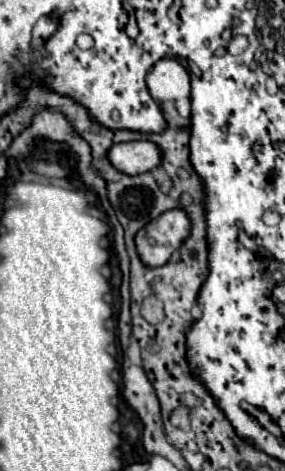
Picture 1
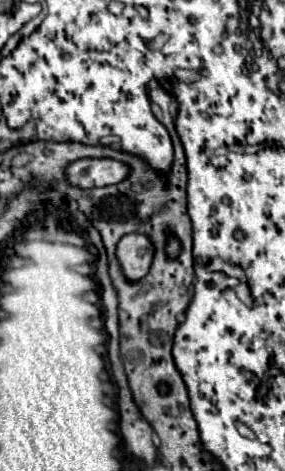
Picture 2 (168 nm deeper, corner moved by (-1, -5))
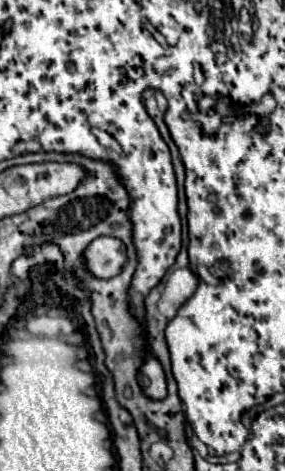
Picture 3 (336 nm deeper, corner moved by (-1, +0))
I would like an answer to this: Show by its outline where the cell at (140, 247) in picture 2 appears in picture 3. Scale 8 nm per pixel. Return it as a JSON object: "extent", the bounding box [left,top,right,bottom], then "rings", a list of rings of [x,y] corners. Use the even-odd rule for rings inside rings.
{"extent":[83,237,125,279],"rings":[[[97,237],[83,251],[83,267],[97,279],[119,275],[125,261],[125,247],[115,237]]]}

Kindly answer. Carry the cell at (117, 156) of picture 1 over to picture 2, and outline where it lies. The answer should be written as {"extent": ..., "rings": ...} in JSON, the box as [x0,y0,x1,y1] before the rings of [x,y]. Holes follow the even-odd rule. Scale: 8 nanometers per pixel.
{"extent":[69,158,127,188],"rings":[[[85,158],[69,164],[69,182],[79,188],[119,184],[127,178],[127,164],[113,158]]]}

